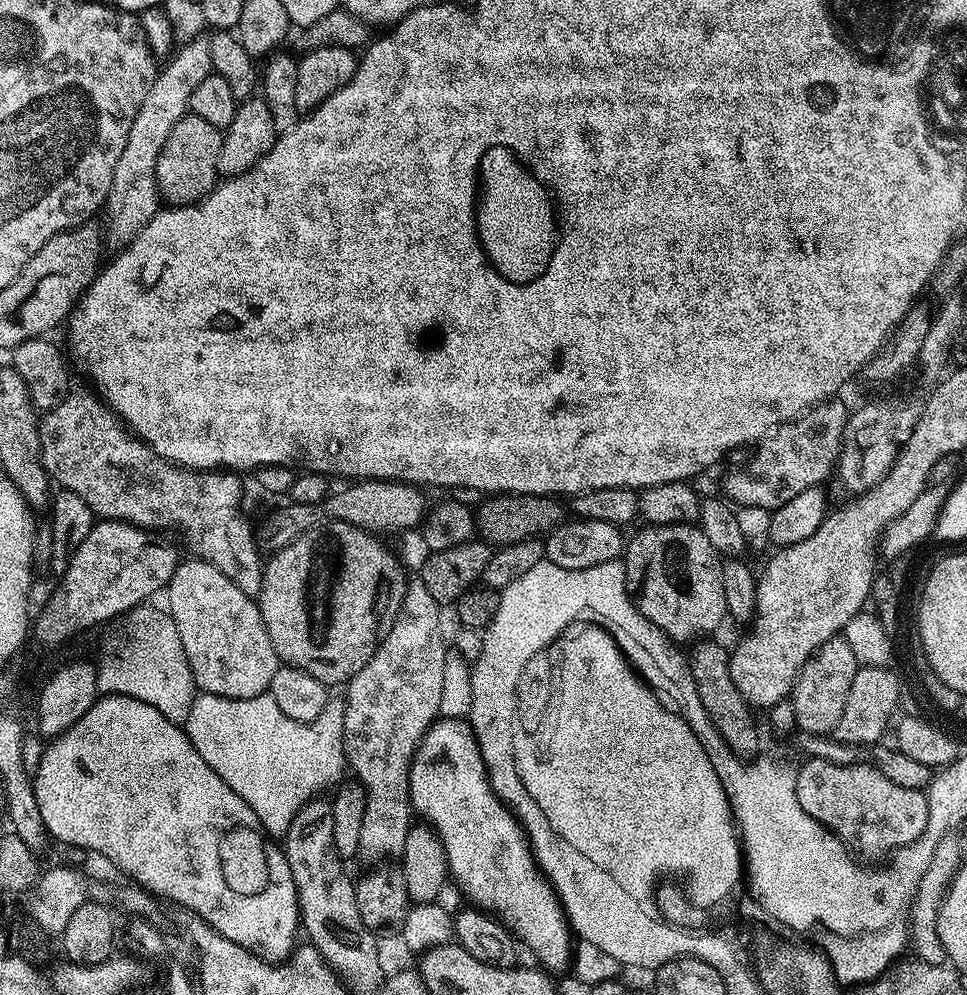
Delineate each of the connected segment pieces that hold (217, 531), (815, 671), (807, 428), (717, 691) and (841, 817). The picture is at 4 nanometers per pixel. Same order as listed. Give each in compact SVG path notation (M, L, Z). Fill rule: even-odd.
M69 391L65 400L58 402L58 406L47 409L39 417L40 461L49 477L55 483L57 480L63 491L78 494L78 498L82 498L82 502L86 502L86 506L90 506L97 517L121 520L124 524L149 530L177 528L184 535L184 540L192 551L189 553L195 559L210 562L215 568L222 570L222 574L226 574L226 578L230 578L230 582L234 582L234 586L238 586L242 594L259 597L264 564L253 525L246 524L240 513L240 499L244 496L244 488L236 477L239 475L228 470L204 470L197 475L195 471L185 470L162 459L125 427L120 417L99 395L88 392Z
M840 634L826 641L804 663L790 697L799 731L804 731L804 734L828 734L835 729L838 718L842 718L842 706L846 706L846 694L850 694L850 682L854 682L857 667L853 651Z
M833 398L815 404L798 419L778 426L759 441L749 464L739 470L729 471L729 476L724 480L723 495L741 508L758 506L771 510L781 508L790 502L790 498L798 498L798 494L806 490L823 485L823 480L833 475L836 461L840 458L849 415L850 408L840 398Z
M704 638L693 643L692 656L688 660L688 669L692 672L692 681L696 687L698 698L702 702L702 710L710 718L710 722L718 730L724 744L737 758L752 758L760 748L760 732L756 729L753 709L738 694L738 686L734 686L734 678L730 678L728 658L729 649L715 644L715 639Z
M815 758L805 761L804 765L799 765L796 773L798 803L802 805L802 810L806 810L806 814L810 814L810 818L814 818L823 828L834 833L857 857L865 856L860 858L868 862L883 861L880 860L883 856L891 857L908 844L913 844L918 834L926 830L927 795L923 791L906 790L906 786L897 786L890 782L890 778L886 778L886 774L882 774L882 770L878 770L875 763L835 764Z

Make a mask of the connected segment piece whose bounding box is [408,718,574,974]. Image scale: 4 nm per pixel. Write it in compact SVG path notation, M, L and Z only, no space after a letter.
M437 719L420 739L408 771L408 801L412 803L413 813L440 835L446 850L448 871L460 892L467 899L469 896L472 899L469 901L481 909L491 909L492 905L500 910L498 916L504 927L523 947L525 944L541 960L539 963L549 973L557 974L564 967L567 969L573 963L574 949L574 933L568 917L564 914L564 907L556 891L537 866L536 857L532 854L528 837L524 835L519 820L512 815L511 807L503 803L492 788L480 747L467 719Z

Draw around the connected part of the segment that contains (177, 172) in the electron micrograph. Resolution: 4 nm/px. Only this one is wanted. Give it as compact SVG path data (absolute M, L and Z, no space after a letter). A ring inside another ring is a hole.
M183 116L170 130L166 146L156 163L156 187L169 205L195 204L209 196L218 183L218 150L224 141L221 129L210 126L206 118Z

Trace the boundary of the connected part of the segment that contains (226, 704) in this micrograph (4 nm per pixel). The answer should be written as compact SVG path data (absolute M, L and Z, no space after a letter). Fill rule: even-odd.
M200 692L194 698L194 706L190 706L190 714L182 727L188 733L194 750L198 750L198 754L202 754L206 766L210 766L210 770L214 770L214 774L218 774L218 778L222 778L222 782L226 782L226 786L230 786L230 790L234 790L234 794L238 794L238 798L242 798L242 802L246 802L246 806L250 806L250 810L254 810L261 828L272 838L283 838L288 833L290 822L294 820L294 814L298 814L301 806L308 803L317 794L323 793L320 792L323 788L330 787L343 772L346 772L344 758L344 700L340 698L338 700L336 698L329 699L327 706L322 710L322 714L318 714L318 718L314 718L314 722L294 722L294 718L286 718L286 714L282 714L278 702L274 702L271 694L255 696L254 698L222 698L209 692Z

